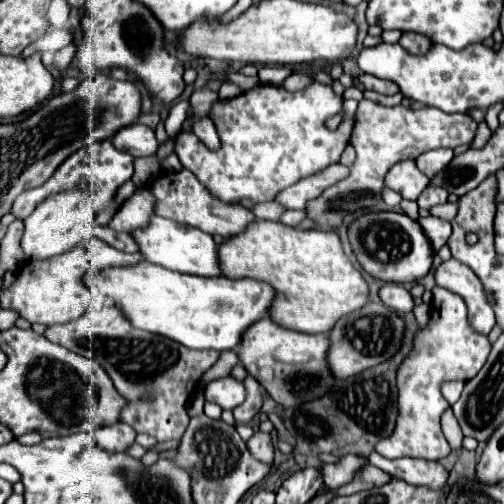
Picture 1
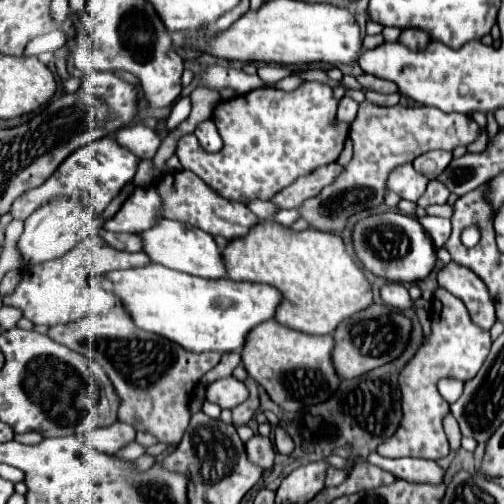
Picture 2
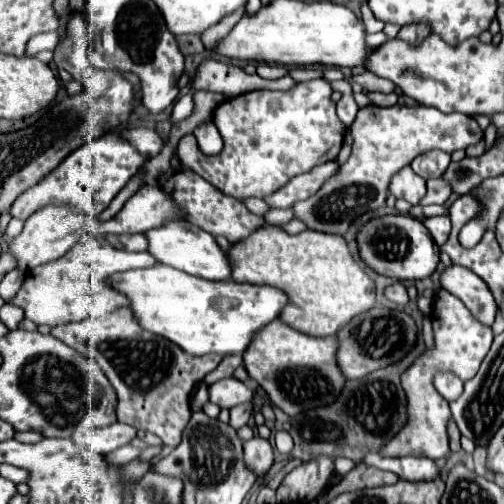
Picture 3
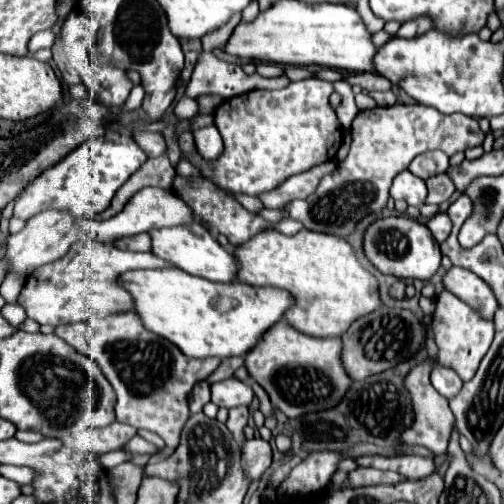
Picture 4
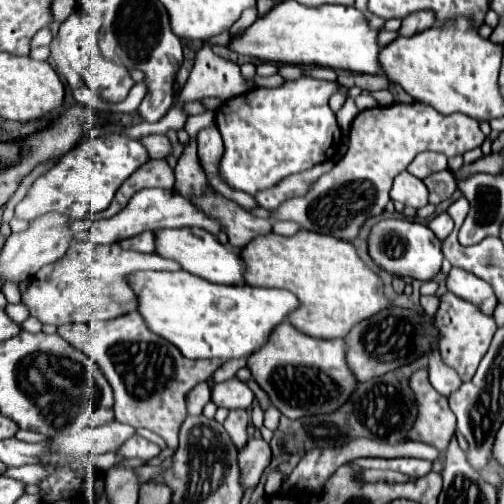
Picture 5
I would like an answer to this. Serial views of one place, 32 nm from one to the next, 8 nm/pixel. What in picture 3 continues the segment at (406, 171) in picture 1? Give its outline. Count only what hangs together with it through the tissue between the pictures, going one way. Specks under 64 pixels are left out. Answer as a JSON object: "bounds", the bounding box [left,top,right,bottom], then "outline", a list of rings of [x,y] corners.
{"bounds":[390,166,426,206],"outline":[[[406,166],[398,174],[394,174],[394,178],[390,182],[390,194],[396,198],[404,198],[412,206],[416,206],[426,196],[426,180],[416,176],[412,172],[412,168]]]}

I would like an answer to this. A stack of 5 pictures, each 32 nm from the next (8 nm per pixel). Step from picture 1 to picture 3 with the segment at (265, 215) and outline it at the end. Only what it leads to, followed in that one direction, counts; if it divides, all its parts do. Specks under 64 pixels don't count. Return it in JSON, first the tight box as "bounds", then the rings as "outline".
{"bounds":[242,198,268,216],"outline":[[[244,198],[242,204],[244,204],[252,214],[258,214],[258,216],[262,216],[262,214],[268,210],[268,204],[266,204],[262,198]]]}

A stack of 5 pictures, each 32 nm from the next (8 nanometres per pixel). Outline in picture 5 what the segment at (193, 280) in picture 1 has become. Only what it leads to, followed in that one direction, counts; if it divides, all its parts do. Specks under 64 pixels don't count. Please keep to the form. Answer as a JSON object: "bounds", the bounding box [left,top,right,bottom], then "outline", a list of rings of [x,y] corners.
{"bounds":[130,270,300,360],"outline":[[[186,270],[136,272],[130,280],[148,328],[180,348],[190,360],[248,358],[270,340],[278,324],[300,308],[300,300],[288,290],[220,286]]]}

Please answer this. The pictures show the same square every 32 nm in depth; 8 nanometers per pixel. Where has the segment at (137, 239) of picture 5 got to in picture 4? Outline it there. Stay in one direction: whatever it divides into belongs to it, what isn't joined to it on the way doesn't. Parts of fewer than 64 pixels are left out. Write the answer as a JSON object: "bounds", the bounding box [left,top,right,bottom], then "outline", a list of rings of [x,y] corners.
{"bounds":[116,232,152,252],"outline":[[[144,232],[140,236],[130,236],[124,240],[116,240],[116,246],[122,250],[134,250],[134,252],[150,252],[152,250],[152,240],[150,234]]]}

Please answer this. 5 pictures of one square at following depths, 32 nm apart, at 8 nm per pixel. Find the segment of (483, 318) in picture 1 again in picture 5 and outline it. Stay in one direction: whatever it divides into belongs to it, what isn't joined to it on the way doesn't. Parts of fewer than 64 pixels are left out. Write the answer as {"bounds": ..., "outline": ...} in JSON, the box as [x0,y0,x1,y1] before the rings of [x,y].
{"bounds":[446,268,498,316],"outline":[[[452,268],[448,278],[446,278],[446,286],[450,292],[454,292],[456,296],[476,304],[484,314],[492,316],[494,306],[498,304],[496,294],[492,292],[492,286],[488,286],[484,280],[480,280],[478,276],[460,270],[460,268]]]}

